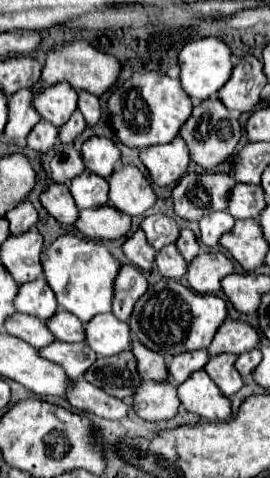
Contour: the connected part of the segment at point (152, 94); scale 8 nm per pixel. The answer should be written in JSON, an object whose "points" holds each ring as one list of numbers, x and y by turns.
{"points":[[138,72,130,80,116,82,114,90,110,92,108,112,112,116,112,128,122,144,146,148,172,142,182,124,190,118,192,102,182,90,180,80,168,78,160,72]]}

